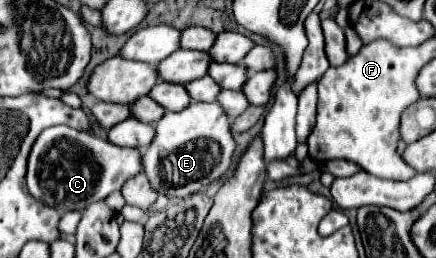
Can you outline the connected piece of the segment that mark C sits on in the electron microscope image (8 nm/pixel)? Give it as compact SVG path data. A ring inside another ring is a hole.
M51 126L39 134L31 148L27 188L35 198L59 212L81 212L89 204L101 202L111 192L121 190L127 178L137 174L141 174L141 152L137 148L121 148L71 126Z

